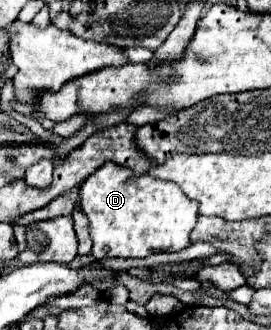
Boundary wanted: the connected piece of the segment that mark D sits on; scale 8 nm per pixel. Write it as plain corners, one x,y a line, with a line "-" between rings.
105,162
95,174
81,184
81,204
89,218
93,256
95,258
147,258
155,252
179,252
189,246
189,234
197,222
197,202
187,198
175,182
151,178
149,174
133,176
131,168
123,168
115,162

